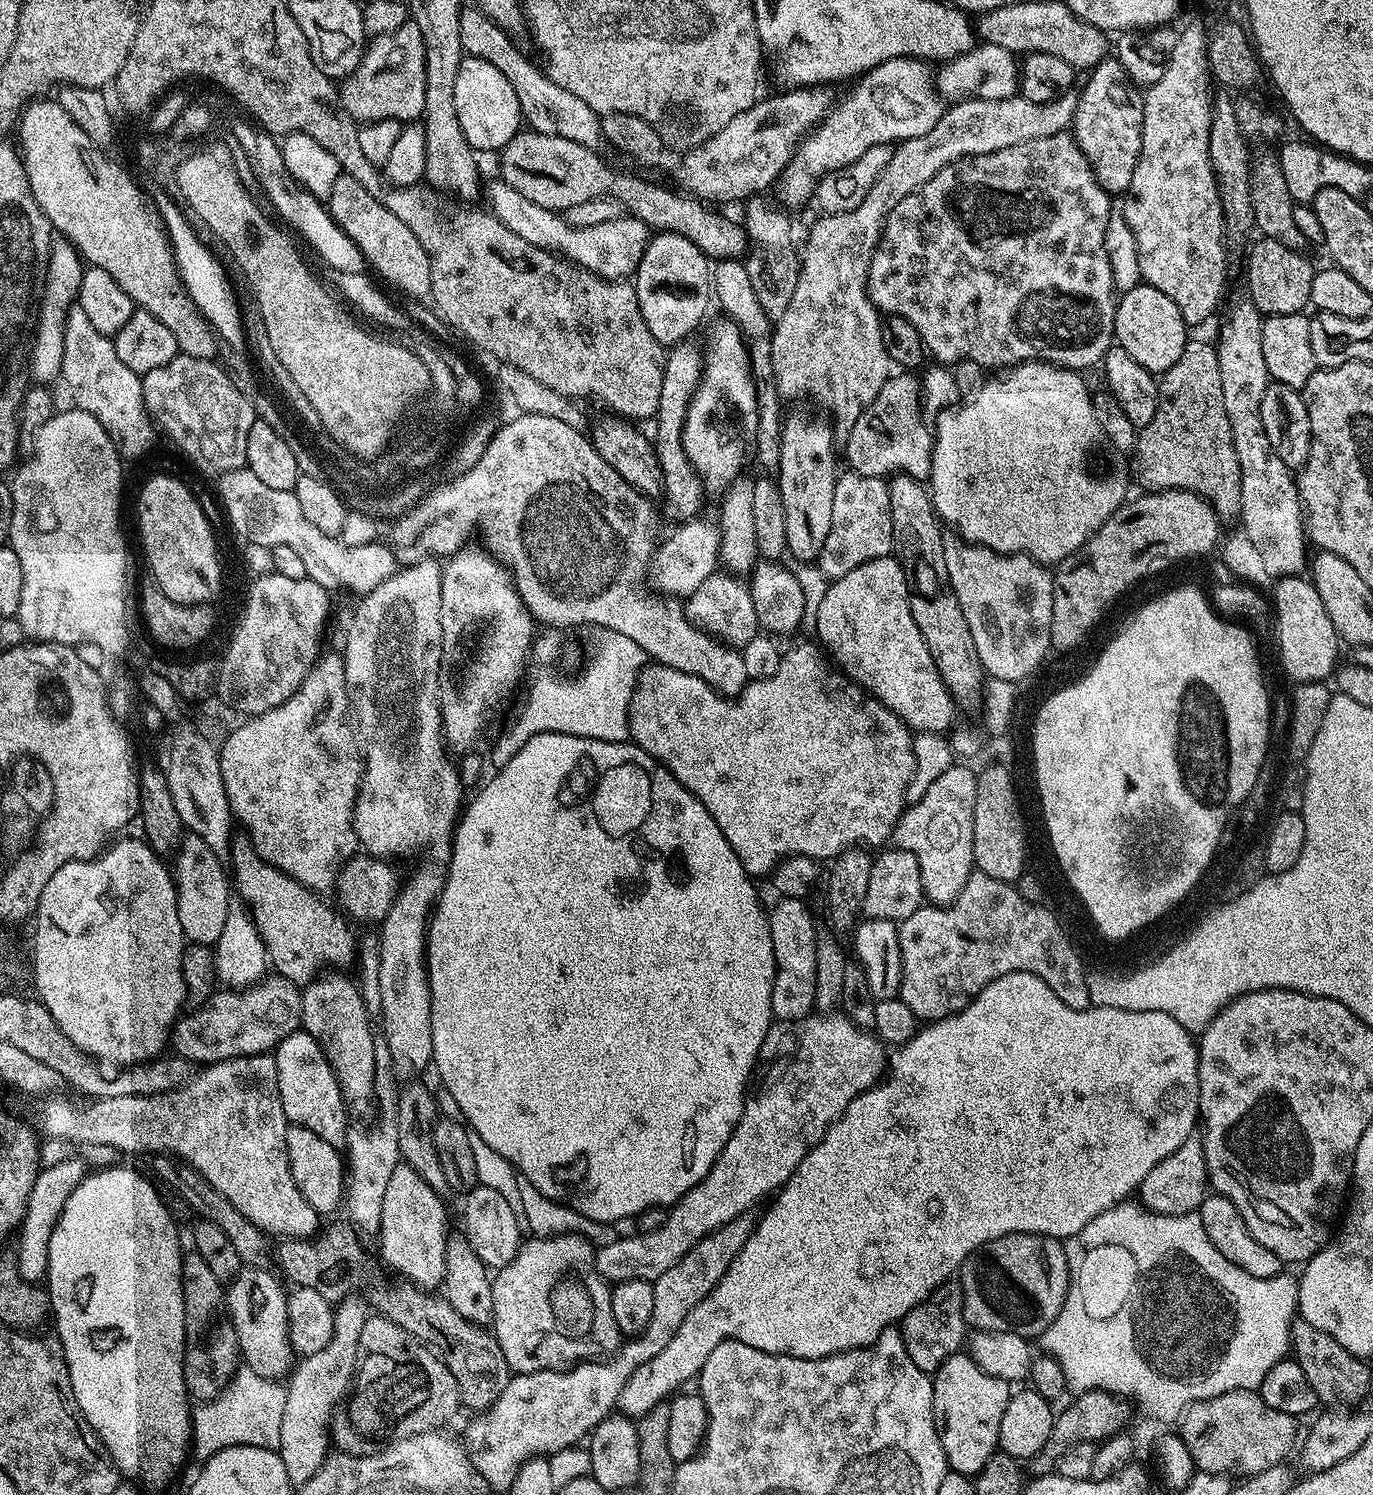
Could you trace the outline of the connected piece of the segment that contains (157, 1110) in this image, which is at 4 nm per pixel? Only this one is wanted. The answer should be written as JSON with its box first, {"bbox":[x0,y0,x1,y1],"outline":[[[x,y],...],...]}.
{"bbox":[36,1055,321,1238],"outline":[[[275,1055],[236,1057],[233,1060],[209,1064],[203,1070],[197,1071],[181,1088],[157,1096],[102,1098],[82,1103],[86,1104],[75,1104],[74,1101],[67,1100],[64,1094],[43,1097],[36,1108],[36,1116],[40,1119],[39,1131],[45,1137],[70,1144],[72,1142],[77,1146],[114,1146],[121,1154],[171,1154],[177,1160],[192,1165],[192,1168],[198,1170],[198,1174],[202,1174],[202,1178],[206,1178],[206,1182],[210,1182],[210,1186],[214,1186],[218,1194],[229,1199],[250,1223],[265,1234],[273,1232],[276,1238],[308,1238],[321,1227],[321,1217],[314,1210],[314,1206],[310,1206],[310,1202],[302,1198],[290,1170],[286,1150],[286,1130],[289,1122],[282,1110],[282,1098],[278,1094]]]}

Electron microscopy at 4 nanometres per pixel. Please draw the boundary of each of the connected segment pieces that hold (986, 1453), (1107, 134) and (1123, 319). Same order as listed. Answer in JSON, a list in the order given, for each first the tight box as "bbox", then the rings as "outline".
[{"bbox":[932,1354,1010,1477],"outline":[[[968,1354],[951,1356],[932,1376],[932,1401],[934,1402],[934,1422],[942,1442],[944,1456],[948,1459],[951,1471],[961,1472],[963,1476],[975,1477],[986,1466],[986,1462],[999,1449],[1002,1414],[1006,1414],[1010,1384],[1007,1380],[992,1377],[975,1364]]]},{"bbox":[1070,58,1144,194],"outline":[[[1115,58],[1103,59],[1087,76],[1084,90],[1080,90],[1077,97],[1070,131],[1082,154],[1092,163],[1100,185],[1110,194],[1124,194],[1134,178],[1134,166],[1138,166],[1138,154],[1142,150],[1140,128],[1144,125],[1144,97],[1130,74],[1126,74],[1122,62]]]},{"bbox":[1114,282,1190,374],"outline":[[[1143,282],[1135,284],[1129,292],[1123,293],[1116,302],[1114,318],[1114,340],[1119,348],[1126,350],[1138,366],[1147,372],[1163,374],[1182,358],[1182,350],[1190,339],[1190,325],[1182,318],[1182,310],[1154,286]]]}]

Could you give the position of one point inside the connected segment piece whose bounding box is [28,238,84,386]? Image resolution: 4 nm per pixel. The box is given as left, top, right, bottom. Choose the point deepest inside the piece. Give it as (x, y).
(62, 282)

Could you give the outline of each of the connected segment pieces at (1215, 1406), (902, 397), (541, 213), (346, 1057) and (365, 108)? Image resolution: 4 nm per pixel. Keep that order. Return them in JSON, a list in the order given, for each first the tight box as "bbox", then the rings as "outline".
[{"bbox":[1178,1388,1300,1476],"outline":[[[1243,1388],[1192,1404],[1181,1417],[1178,1434],[1186,1442],[1199,1471],[1227,1475],[1237,1469],[1245,1476],[1283,1463],[1297,1445],[1300,1434],[1297,1424],[1295,1417],[1267,1406],[1259,1391]]]},{"bbox":[842,374,934,482],"outline":[[[894,374],[878,390],[874,402],[854,422],[854,426],[847,429],[848,446],[842,456],[848,459],[847,467],[851,471],[863,476],[879,476],[881,478],[891,477],[893,474],[912,476],[921,482],[927,481],[932,475],[932,445],[934,443],[934,432],[924,421],[925,409],[922,407],[921,381],[912,374]]]},{"bbox":[482,178,650,280],"outline":[[[493,178],[485,183],[482,188],[483,199],[488,199],[487,207],[493,216],[506,226],[518,238],[526,238],[539,248],[547,248],[558,256],[564,257],[572,264],[593,272],[604,280],[623,280],[631,277],[644,253],[644,246],[650,239],[650,229],[631,214],[622,214],[617,220],[598,222],[598,226],[574,226],[568,223],[561,213],[552,212],[548,208],[538,206],[538,202],[530,202],[523,194],[518,194],[514,186],[505,180]]]},{"bbox":[301,970,376,1113],"outline":[[[330,970],[321,973],[311,983],[301,989],[301,1027],[303,1031],[319,1042],[331,1069],[338,1078],[339,1088],[343,1092],[343,1098],[347,1107],[353,1113],[366,1113],[374,1106],[375,1099],[375,1072],[376,1072],[376,1036],[372,1034],[370,1026],[371,1015],[361,998],[360,989],[357,983],[346,978],[345,973]]]},{"bbox":[340,18,425,122],"outline":[[[410,18],[400,29],[375,37],[359,57],[356,69],[340,84],[342,106],[357,122],[398,120],[412,122],[412,108],[425,106],[424,43]]]}]

